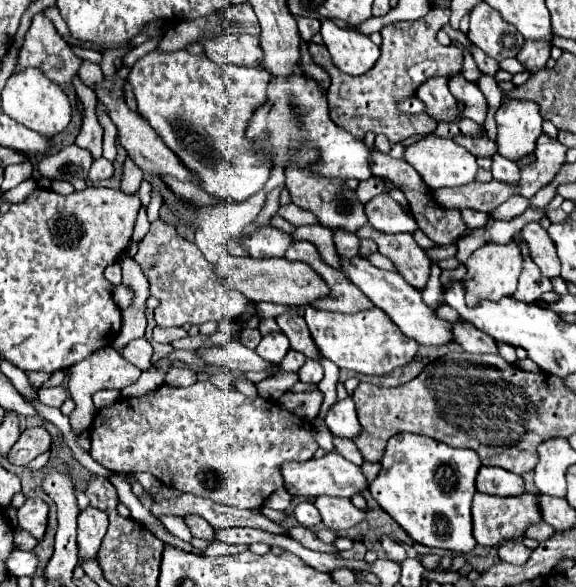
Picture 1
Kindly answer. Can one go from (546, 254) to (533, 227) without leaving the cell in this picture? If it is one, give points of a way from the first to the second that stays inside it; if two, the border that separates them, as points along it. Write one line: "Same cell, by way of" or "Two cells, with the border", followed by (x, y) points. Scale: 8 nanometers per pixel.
Same cell, by way of (527, 229)

